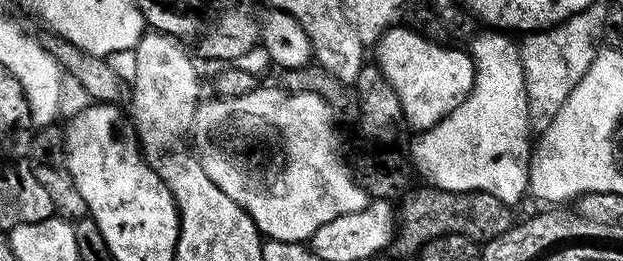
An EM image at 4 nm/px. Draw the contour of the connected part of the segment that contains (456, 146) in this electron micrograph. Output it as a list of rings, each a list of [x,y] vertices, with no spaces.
[[[504,30],[481,31],[478,31],[471,40],[473,66],[477,70],[477,77],[473,79],[473,89],[461,107],[447,121],[418,135],[421,137],[417,140],[417,156],[425,163],[425,168],[433,179],[430,181],[436,187],[445,188],[448,192],[495,194],[495,198],[513,206],[529,188],[529,159],[533,156],[533,140],[529,137],[531,117],[527,82],[523,78],[521,45]]]

